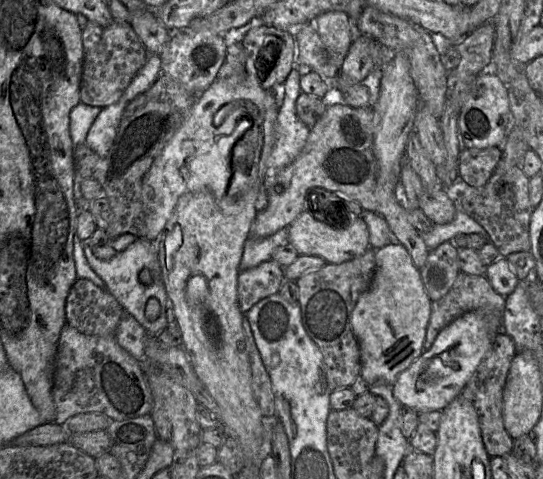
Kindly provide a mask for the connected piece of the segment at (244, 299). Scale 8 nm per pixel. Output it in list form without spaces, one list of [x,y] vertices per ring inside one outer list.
[[[273,260],[240,271],[237,294],[241,312],[245,314],[260,300],[278,293],[284,280],[284,268]]]

